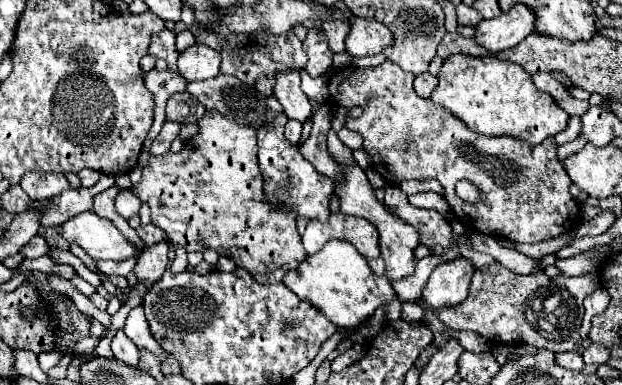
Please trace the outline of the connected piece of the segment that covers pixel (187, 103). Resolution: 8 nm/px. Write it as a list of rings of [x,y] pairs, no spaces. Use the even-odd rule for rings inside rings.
[[[177,92],[167,100],[167,120],[189,124],[197,122],[203,114],[203,104],[199,104],[199,100],[195,100],[193,96],[187,96],[187,92]]]

